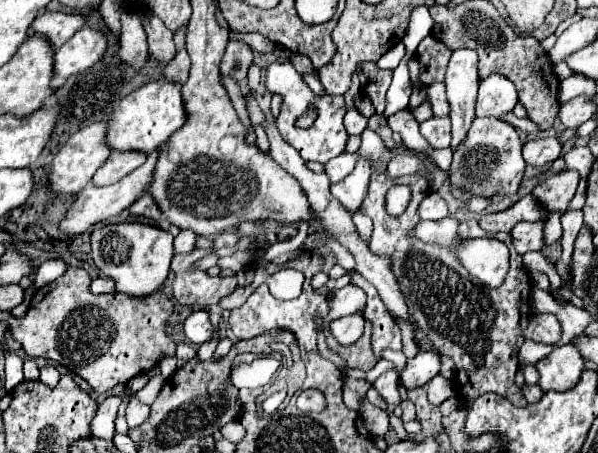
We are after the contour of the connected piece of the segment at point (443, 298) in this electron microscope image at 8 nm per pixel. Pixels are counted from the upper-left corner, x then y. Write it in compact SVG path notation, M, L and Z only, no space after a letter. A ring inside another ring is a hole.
M374 171L372 177L370 177L370 185L368 185L368 193L362 201L362 207L360 211L364 215L368 215L372 221L374 221L374 233L372 233L372 241L370 241L370 249L376 253L376 255L388 255L392 257L392 271L396 275L396 281L400 283L402 287L402 293L408 301L408 309L410 309L410 315L414 317L416 325L420 329L424 329L424 333L430 337L430 341L442 351L446 353L448 357L454 359L456 363L456 369L458 369L458 375L456 375L456 393L458 397L468 397L466 401L472 401L474 397L480 397L482 393L496 393L500 397L506 397L512 405L518 405L518 407L526 407L528 401L524 399L522 395L522 389L516 387L514 383L514 375L518 371L518 347L522 345L524 337L522 337L522 331L526 329L526 323L530 321L532 317L532 311L530 311L530 277L528 277L528 271L524 269L522 265L522 255L516 253L516 249L510 249L510 269L506 273L506 281L496 287L496 289L490 289L488 285L480 283L476 277L472 277L462 265L460 261L456 259L456 255L448 249L448 247L442 247L442 245L430 245L430 243L422 243L422 241L416 241L408 235L410 229L416 227L416 223L420 221L418 217L418 205L422 201L422 197L426 197L426 193L430 191L430 185L426 183L424 177L420 175L410 175L410 177L400 177L400 179L392 179L388 177L384 171ZM396 183L406 183L410 185L412 189L412 199L410 199L410 205L406 209L406 213L402 217L390 217L386 213L386 207L384 207L384 195L386 191L396 185Z

